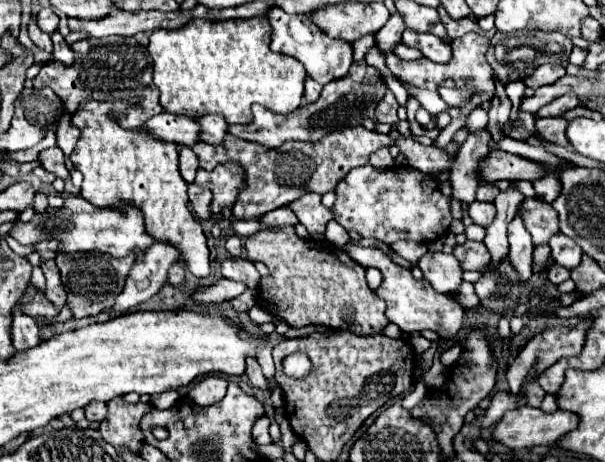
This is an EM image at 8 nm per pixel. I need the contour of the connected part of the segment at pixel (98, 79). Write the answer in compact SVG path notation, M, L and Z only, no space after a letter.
M106 36L106 38L86 38L72 44L74 62L64 66L60 62L46 62L40 74L34 78L34 88L50 86L62 100L64 108L72 114L82 100L130 100L140 98L138 110L128 110L120 124L126 128L140 128L148 118L162 112L158 102L158 88L152 82L152 58L144 46L134 38Z

